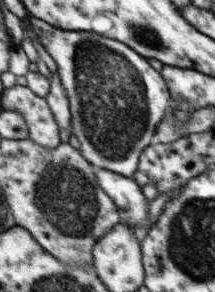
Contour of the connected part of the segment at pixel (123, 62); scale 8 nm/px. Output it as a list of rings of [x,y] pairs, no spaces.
[[[29,16],[28,20],[40,44],[57,64],[57,73],[69,100],[74,145],[92,166],[133,178],[138,170],[140,156],[151,146],[152,135],[155,134],[157,125],[170,111],[170,89],[162,73],[152,66],[147,57],[112,37],[88,31],[56,28],[55,25],[48,24],[48,21],[32,16]]]

